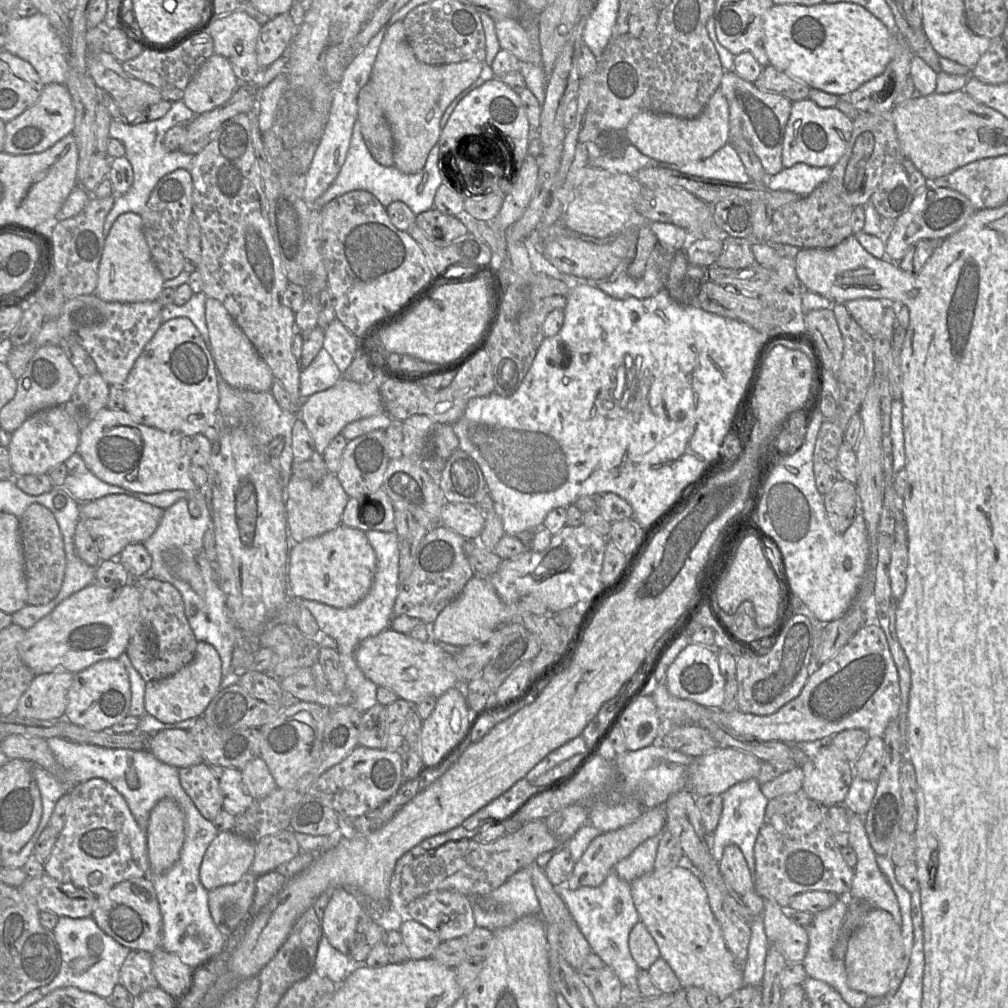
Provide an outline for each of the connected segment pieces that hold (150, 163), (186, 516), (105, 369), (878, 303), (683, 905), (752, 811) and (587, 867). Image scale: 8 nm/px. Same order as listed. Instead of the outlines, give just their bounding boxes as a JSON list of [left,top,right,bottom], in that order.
[[103,100,196,238],[144,497,212,609],[31,293,163,386],[844,298,887,337],[630,866,744,1000],[704,778,770,889],[564,805,665,890]]

